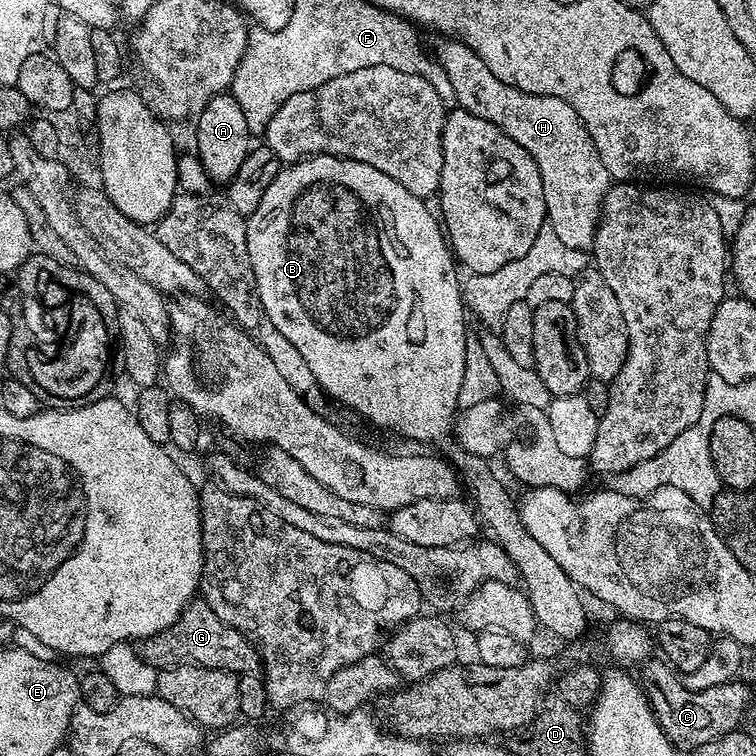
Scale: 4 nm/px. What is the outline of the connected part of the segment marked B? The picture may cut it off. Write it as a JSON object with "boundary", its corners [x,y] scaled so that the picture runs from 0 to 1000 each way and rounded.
{"boundary":[[[409,206],[406,212],[394,212],[390,217],[372,221],[370,229],[352,246],[352,257],[347,257],[347,267],[325,288],[325,331],[331,336],[331,352],[336,352],[336,368],[341,378],[344,390],[344,403],[349,407],[349,418],[370,438],[370,444],[381,450],[381,455],[402,475],[402,481],[407,485],[407,492],[423,507],[423,513],[434,524],[440,524],[450,534],[456,534],[466,545],[472,545],[481,556],[488,556],[497,566],[509,566],[513,571],[525,571],[529,577],[536,577],[540,582],[552,582],[561,587],[565,582],[587,582],[595,577],[595,562],[604,549],[608,533],[606,532],[606,516],[611,516],[611,495],[616,489],[616,447],[620,440],[614,435],[614,418],[616,419],[616,403],[611,390],[610,366],[603,366],[603,360],[597,354],[601,351],[601,335],[590,316],[590,308],[579,290],[578,282],[565,275],[562,266],[557,261],[542,257],[532,241],[521,241],[516,230],[505,230],[505,225],[495,225],[495,220],[484,220],[484,214],[468,214],[451,206]]]}

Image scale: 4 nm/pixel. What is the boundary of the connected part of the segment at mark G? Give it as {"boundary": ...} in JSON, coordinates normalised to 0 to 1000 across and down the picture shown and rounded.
{"boundary":[[[255,791],[241,812],[220,833],[196,841],[183,857],[185,868],[208,886],[261,878],[295,889],[311,889],[313,894],[327,889],[344,889],[344,861],[310,828],[294,823],[283,807],[267,791]]]}

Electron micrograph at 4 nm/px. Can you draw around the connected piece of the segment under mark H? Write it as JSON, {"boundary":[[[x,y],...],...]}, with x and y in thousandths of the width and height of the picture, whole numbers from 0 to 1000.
{"boundary":[[[597,50],[589,52],[586,57],[579,78],[590,98],[595,98],[595,114],[601,114],[603,120],[603,138],[632,156],[643,156],[646,161],[653,161],[669,179],[680,183],[685,193],[690,193],[702,204],[712,220],[712,230],[717,230],[717,257],[725,279],[724,300],[733,310],[738,310],[738,315],[743,315],[749,325],[763,331],[782,329],[784,320],[788,319],[788,302],[794,298],[794,279],[807,247],[807,234],[802,220],[796,220],[796,209],[791,204],[791,193],[786,193],[786,183],[780,183],[759,140],[749,140],[743,130],[708,127],[685,119],[653,103],[643,82],[638,82],[638,77],[632,77],[632,71],[615,58]]]}

